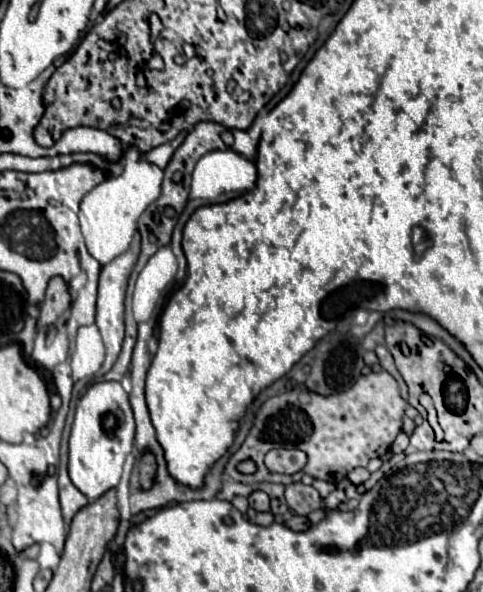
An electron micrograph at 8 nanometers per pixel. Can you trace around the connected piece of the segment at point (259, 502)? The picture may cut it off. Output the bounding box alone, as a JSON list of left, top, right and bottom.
[248,491,270,511]

